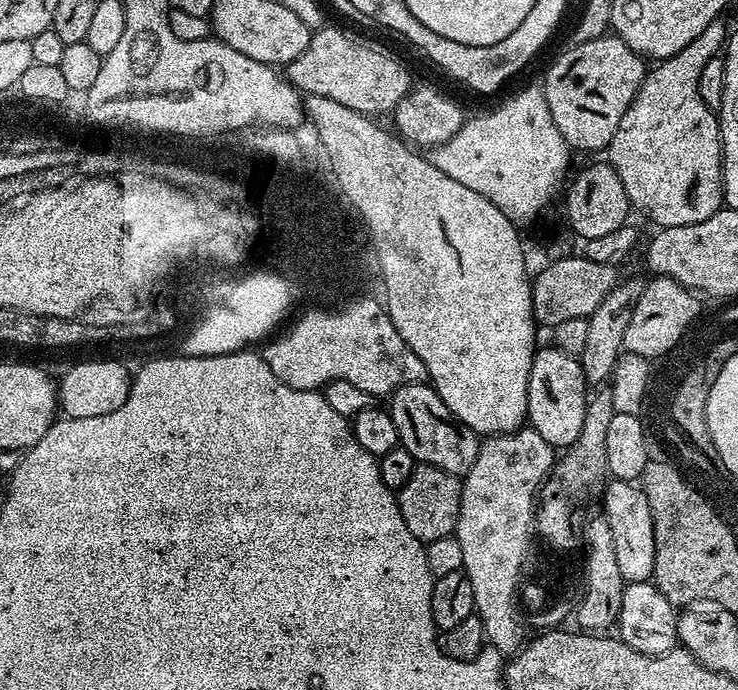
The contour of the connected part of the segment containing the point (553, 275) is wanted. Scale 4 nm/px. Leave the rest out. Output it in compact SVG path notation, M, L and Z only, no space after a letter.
M573 254L562 256L551 261L540 273L535 273L532 280L532 316L537 325L555 330L569 318L587 318L602 306L602 302L610 295L618 283L617 265L603 264L597 260L589 260L587 255Z

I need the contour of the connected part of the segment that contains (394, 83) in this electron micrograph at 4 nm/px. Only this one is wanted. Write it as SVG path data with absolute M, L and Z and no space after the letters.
M330 26L313 31L310 46L286 65L286 79L301 94L330 98L373 118L380 118L383 112L395 113L410 87L408 72L398 57Z

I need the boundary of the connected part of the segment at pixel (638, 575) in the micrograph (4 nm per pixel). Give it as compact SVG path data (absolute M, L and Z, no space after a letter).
M613 479L602 493L603 500L602 515L610 522L610 534L614 534L614 555L618 557L618 570L622 570L622 578L626 582L651 581L653 579L655 554L654 524L651 522L650 502L646 502L643 487L631 480Z

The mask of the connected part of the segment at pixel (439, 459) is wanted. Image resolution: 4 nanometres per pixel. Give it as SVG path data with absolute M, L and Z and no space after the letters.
M431 383L407 384L391 393L390 411L394 418L394 426L398 426L399 447L405 448L411 456L421 464L438 466L438 470L446 470L461 478L468 475L470 466L478 458L482 440L470 426L463 424L458 417L442 402Z

